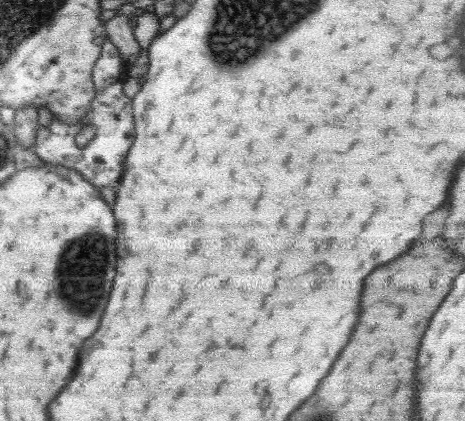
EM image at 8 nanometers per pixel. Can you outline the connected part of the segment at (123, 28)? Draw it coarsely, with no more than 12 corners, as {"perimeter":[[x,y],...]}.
{"perimeter":[[120,3],[106,21],[106,34],[130,67],[140,54],[130,16],[139,12]]}

